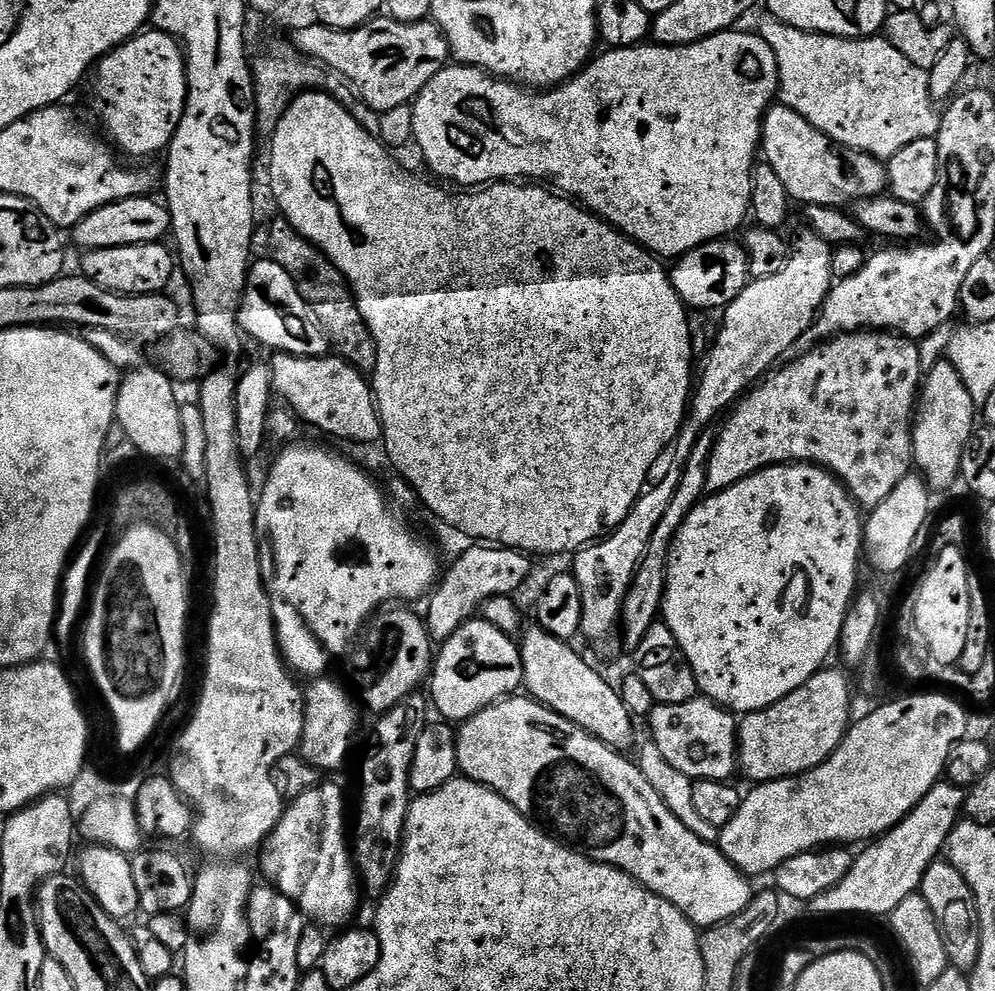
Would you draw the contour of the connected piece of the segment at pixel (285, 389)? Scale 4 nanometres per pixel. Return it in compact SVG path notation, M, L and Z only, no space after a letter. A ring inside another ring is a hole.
M288 352L273 355L270 363L272 365L272 387L275 395L285 400L287 407L301 421L306 420L313 424L320 432L329 432L340 440L349 440L352 444L372 444L381 439L382 429L380 427L380 409L376 406L376 396L372 392L369 377L358 371L358 369L335 354L323 356L291 356Z

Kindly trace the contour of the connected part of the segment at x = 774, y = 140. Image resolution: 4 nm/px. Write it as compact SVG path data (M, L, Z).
M773 106L764 113L762 156L774 168L791 199L796 202L801 200L801 205L804 206L810 204L821 204L827 208L852 206L857 200L869 200L881 195L888 186L888 169L885 161L877 160L865 152L835 144L829 136L822 134L810 122L806 122L802 114L783 106Z

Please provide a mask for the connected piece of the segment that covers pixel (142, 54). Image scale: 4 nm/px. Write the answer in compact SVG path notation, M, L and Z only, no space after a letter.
M141 31L119 48L107 52L94 68L96 100L100 103L100 120L108 131L107 139L121 153L124 151L128 156L152 156L155 152L163 153L174 138L182 122L184 108L188 105L188 77L183 47L174 37L167 36L162 31L148 31Z

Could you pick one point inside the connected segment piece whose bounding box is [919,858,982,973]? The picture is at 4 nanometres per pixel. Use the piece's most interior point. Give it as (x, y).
(954, 905)

